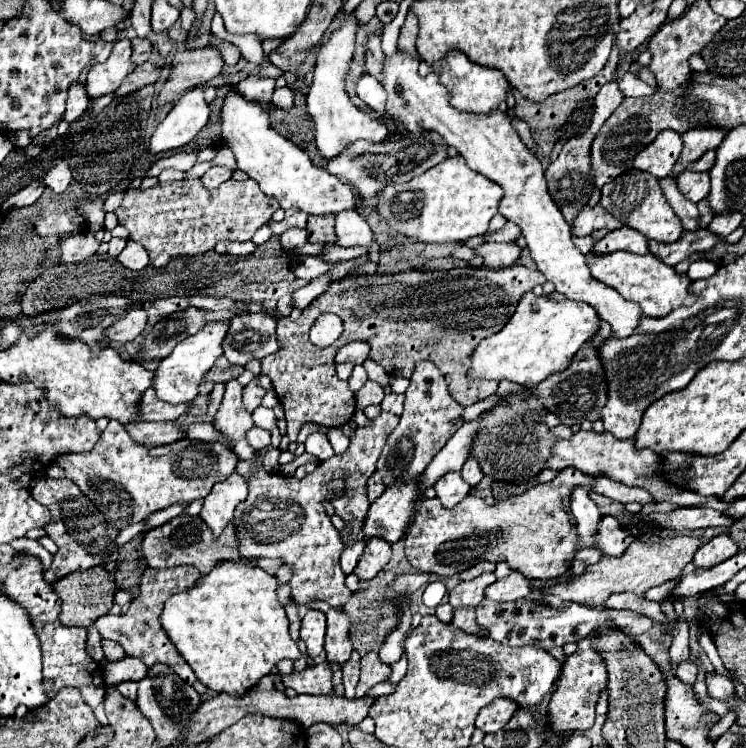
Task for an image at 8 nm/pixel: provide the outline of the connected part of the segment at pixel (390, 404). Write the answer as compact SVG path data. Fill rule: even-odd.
M391 392L391 394L387 394L387 396L385 396L385 400L381 402L381 408L383 408L385 412L393 412L393 414L397 414L397 416L399 416L399 414L403 412L403 400L405 400L403 396L399 396L399 394L393 394L393 392Z

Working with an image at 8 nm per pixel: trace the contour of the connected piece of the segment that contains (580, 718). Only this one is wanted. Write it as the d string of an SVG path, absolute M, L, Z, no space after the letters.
M587 636L585 640L577 642L577 652L567 658L563 664L557 690L551 696L549 702L549 724L557 732L577 732L587 730L595 722L595 704L601 696L601 692L607 686L607 664L601 652L597 652L595 636Z

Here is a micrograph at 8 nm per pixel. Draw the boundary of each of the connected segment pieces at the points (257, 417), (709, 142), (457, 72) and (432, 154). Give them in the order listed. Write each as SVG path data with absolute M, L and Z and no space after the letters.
M259 406L259 408L253 412L253 422L255 422L255 426L261 426L263 430L271 432L271 438L273 438L273 442L275 442L275 448L279 448L281 434L277 432L277 422L275 422L275 420L277 420L277 418L275 418L275 414L273 414L271 408Z
M691 128L689 132L683 134L683 152L679 162L675 164L671 176L677 176L679 172L685 170L685 164L689 164L691 160L701 158L707 150L717 148L723 138L725 138L725 128Z
M453 52L445 62L435 64L435 66L421 62L419 72L421 74L439 72L439 80L451 96L449 104L457 110L475 112L475 114L489 114L493 110L500 110L505 113L508 110L506 98L507 92L509 92L509 82L507 82L507 78L495 68L487 68L487 66L479 66L479 64L471 62L463 52Z
M407 132L399 140L385 140L381 144L369 144L367 140L355 140L345 148L341 156L327 160L325 170L335 174L337 178L347 180L363 200L371 200L377 192L381 192L389 184L409 182L411 178L427 172L447 158L447 144L437 132Z

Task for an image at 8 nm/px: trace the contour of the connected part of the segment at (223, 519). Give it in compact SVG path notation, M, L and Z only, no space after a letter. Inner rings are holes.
M235 472L225 482L217 482L203 502L199 518L219 536L233 518L233 510L247 498L247 482Z

